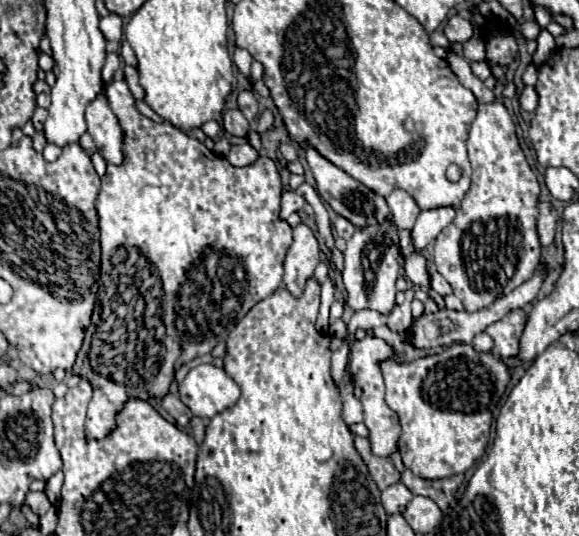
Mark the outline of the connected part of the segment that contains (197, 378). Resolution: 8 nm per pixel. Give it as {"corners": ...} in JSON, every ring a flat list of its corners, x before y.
{"corners":[[215,365,193,367,179,383,179,397,193,415,211,419,239,399,237,383]]}

